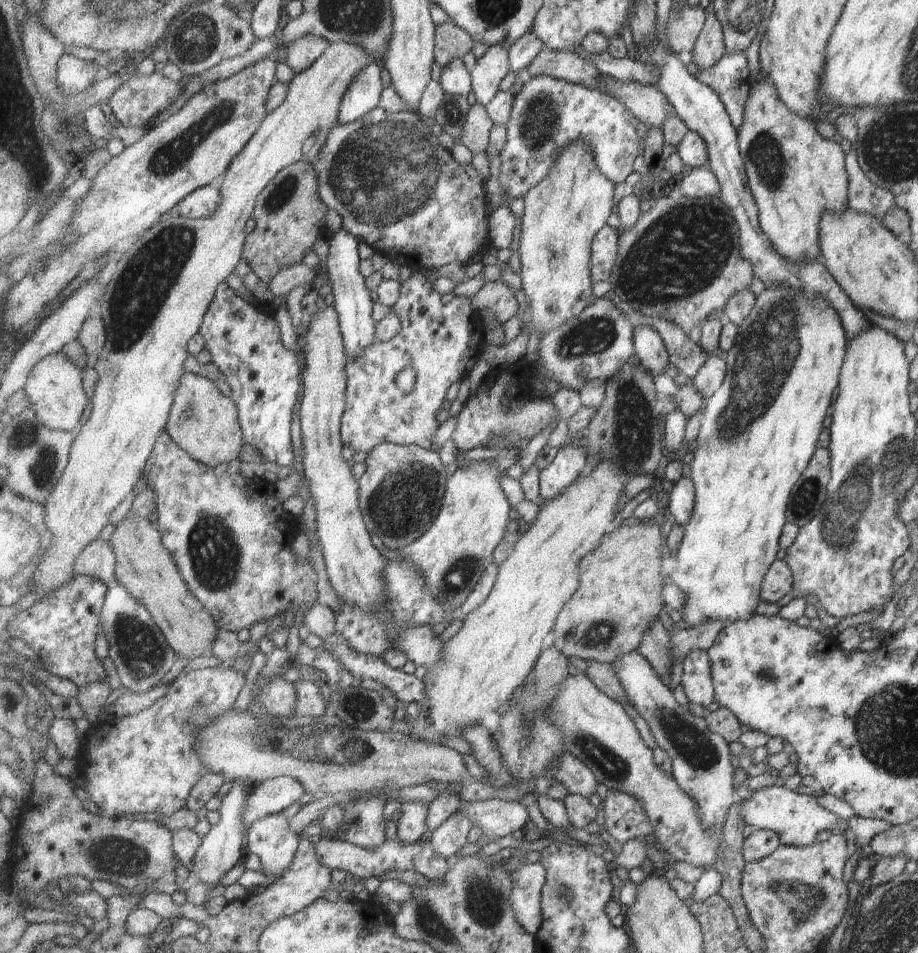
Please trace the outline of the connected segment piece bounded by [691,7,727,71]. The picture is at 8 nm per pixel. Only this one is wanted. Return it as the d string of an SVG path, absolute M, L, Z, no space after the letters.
M710 7L705 26L695 43L691 62L702 71L712 69L727 54L722 24Z

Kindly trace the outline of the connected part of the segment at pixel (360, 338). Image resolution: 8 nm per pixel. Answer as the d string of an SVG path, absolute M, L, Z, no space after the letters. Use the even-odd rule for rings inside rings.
M344 226L334 234L327 236L329 242L329 255L327 269L329 280L333 286L335 301L340 318L340 327L346 344L346 355L352 359L358 359L362 353L376 341L376 322L373 320L373 300L369 294L369 288L365 286L365 277L360 273L359 250L357 250L358 238L351 234Z

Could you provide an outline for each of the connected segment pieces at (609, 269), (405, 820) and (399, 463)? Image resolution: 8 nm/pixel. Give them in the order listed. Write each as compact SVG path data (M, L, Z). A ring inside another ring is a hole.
M607 225L595 236L591 253L591 276L594 282L610 280L620 249L619 230Z
M409 801L400 806L402 813L397 821L397 836L407 844L420 841L427 832L429 805L421 801Z
M383 443L367 454L366 471L360 476L359 506L363 512L364 521L371 534L377 535L390 549L400 549L414 543L430 530L433 520L437 518L448 487L447 470L439 458L437 451L421 448L415 445L398 445Z

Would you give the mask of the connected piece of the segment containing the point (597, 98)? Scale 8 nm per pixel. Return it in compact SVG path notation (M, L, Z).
M533 77L525 78L525 85L516 95L515 104L511 118L506 124L507 137L501 150L499 182L505 196L503 206L511 204L515 198L525 198L530 194L532 188L541 183L550 174L550 168L554 166L554 160L563 147L569 147L571 143L578 143L581 139L593 151L596 163L601 172L615 184L626 182L633 174L633 164L639 156L639 149L643 146L643 140L637 136L637 124L640 120L615 97L602 93L597 89L590 89L583 85L561 80L555 77Z

